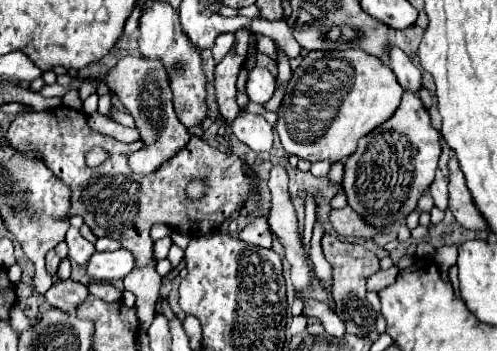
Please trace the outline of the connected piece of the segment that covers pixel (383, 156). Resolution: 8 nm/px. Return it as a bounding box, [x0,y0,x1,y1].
[343,92,439,230]

